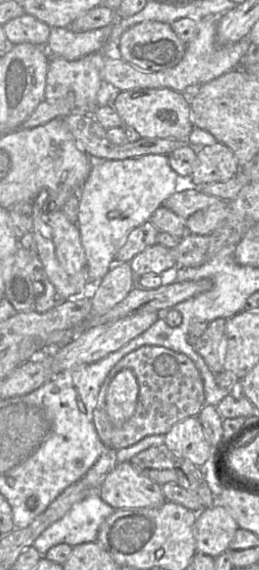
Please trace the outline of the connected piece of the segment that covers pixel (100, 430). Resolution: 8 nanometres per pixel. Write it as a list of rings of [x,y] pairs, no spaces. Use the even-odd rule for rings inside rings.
[[[143,346],[123,357],[108,373],[98,394],[97,404],[93,411],[93,424],[96,432],[107,449],[120,450],[130,447],[147,436],[165,435],[176,423],[199,414],[205,405],[203,379],[193,361],[186,355],[174,352],[161,346]],[[129,369],[136,376],[139,394],[133,416],[121,427],[115,427],[106,411],[106,393],[112,379],[122,370]]]

